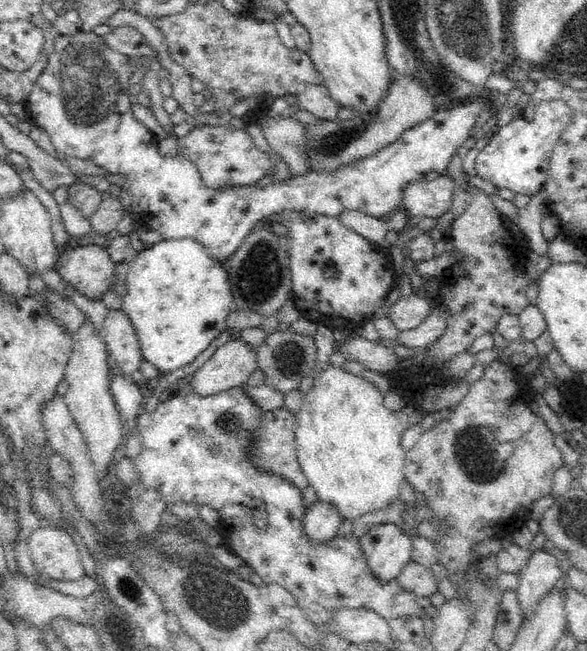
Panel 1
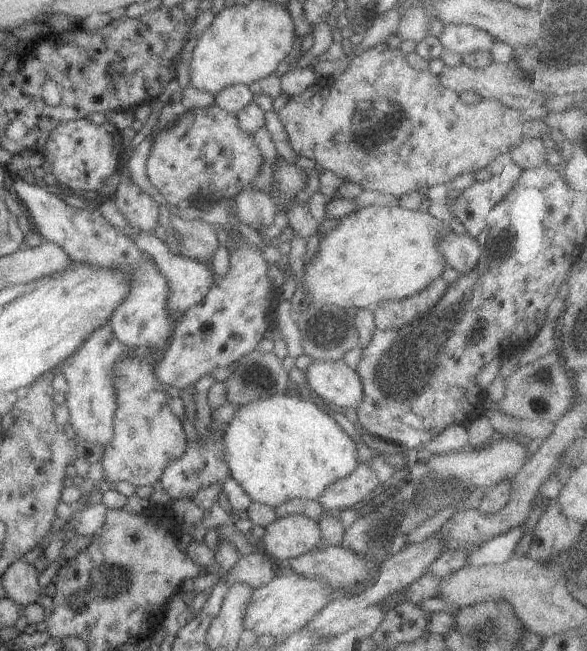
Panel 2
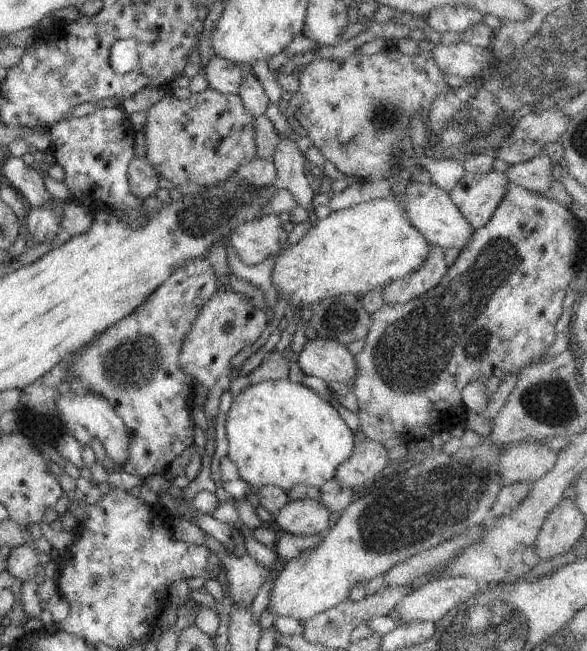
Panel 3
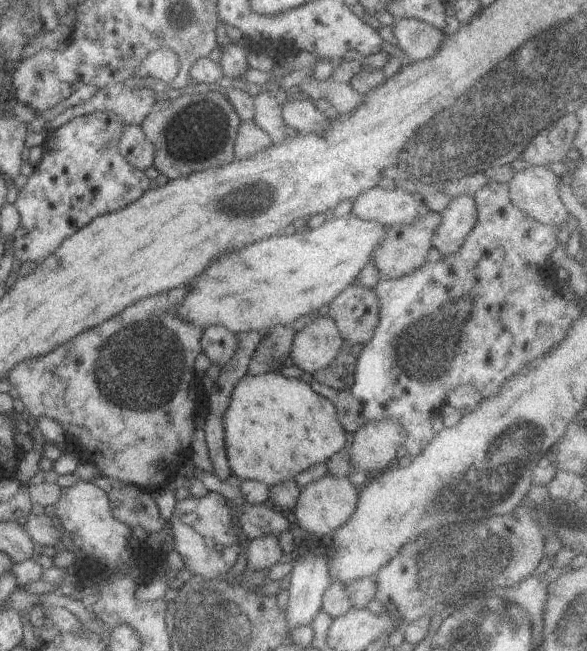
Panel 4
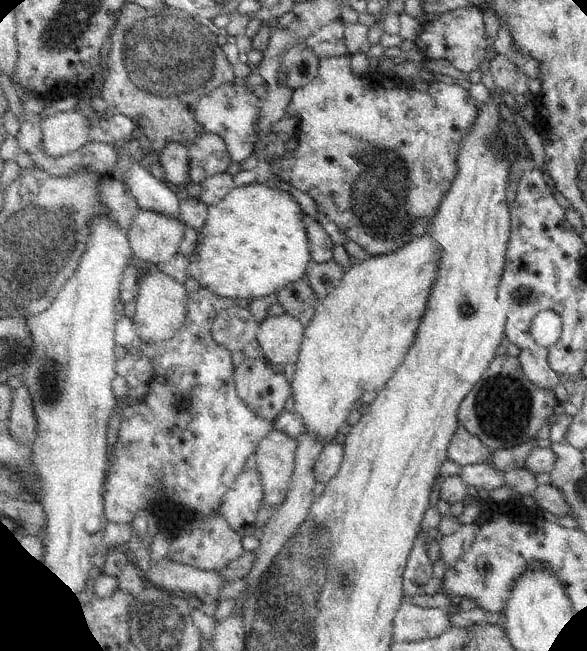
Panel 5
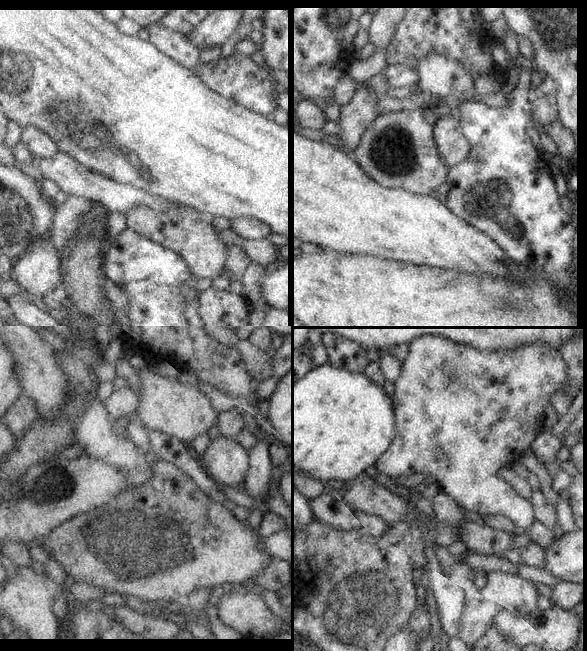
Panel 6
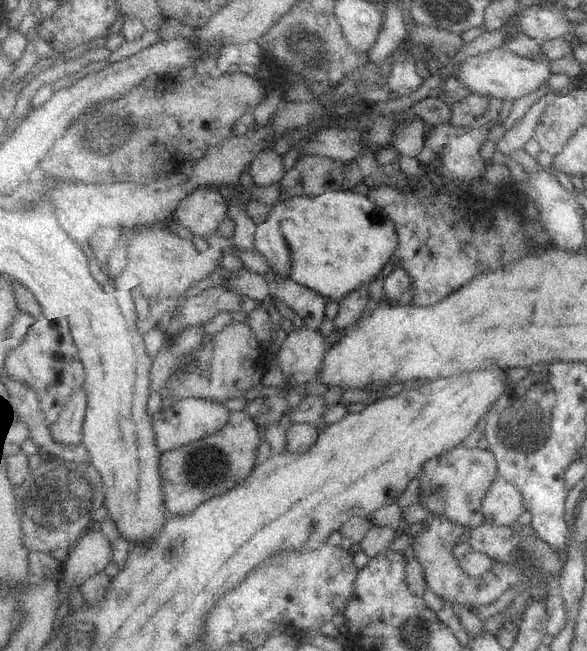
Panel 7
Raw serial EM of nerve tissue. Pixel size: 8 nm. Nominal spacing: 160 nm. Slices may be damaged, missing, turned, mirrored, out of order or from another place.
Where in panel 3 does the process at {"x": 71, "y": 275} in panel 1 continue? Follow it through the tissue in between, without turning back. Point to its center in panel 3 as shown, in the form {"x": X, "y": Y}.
{"x": 307, "y": 517}

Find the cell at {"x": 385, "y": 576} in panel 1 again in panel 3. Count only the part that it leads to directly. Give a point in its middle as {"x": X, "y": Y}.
{"x": 478, "y": 196}

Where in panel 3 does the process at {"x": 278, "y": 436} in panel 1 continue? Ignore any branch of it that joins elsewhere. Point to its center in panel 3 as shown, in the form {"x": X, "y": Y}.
{"x": 418, "y": 282}

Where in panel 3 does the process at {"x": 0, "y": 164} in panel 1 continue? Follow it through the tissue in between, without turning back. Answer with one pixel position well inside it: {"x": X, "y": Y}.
{"x": 246, "y": 575}

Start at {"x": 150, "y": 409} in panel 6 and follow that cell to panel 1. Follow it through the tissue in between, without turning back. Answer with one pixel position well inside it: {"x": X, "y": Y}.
{"x": 125, "y": 354}

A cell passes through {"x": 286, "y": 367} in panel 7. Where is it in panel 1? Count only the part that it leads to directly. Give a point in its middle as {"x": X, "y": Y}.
{"x": 233, "y": 362}

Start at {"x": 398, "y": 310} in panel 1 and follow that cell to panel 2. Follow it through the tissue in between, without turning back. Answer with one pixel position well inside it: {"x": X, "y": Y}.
{"x": 254, "y": 207}

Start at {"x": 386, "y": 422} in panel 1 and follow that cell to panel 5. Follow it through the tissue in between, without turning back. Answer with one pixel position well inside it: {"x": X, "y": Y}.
{"x": 363, "y": 329}

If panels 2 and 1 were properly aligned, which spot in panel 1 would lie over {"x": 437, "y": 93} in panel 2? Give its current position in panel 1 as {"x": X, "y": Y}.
{"x": 501, "y": 519}

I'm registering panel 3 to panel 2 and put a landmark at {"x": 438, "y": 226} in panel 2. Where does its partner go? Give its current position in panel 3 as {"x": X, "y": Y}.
{"x": 441, "y": 216}

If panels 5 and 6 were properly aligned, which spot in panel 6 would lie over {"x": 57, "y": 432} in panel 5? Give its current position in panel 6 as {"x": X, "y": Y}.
{"x": 31, "y": 393}

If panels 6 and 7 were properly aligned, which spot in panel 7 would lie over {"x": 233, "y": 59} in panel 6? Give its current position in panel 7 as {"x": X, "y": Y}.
{"x": 297, "y": 609}

